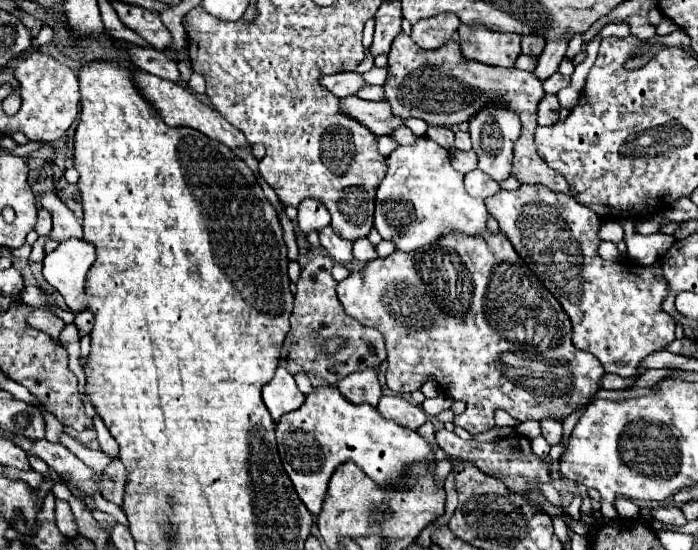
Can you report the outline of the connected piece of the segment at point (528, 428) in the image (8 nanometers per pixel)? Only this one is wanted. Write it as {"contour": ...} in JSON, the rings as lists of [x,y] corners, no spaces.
{"contour":[[[525,421],[525,423],[519,423],[517,425],[517,433],[533,439],[537,435],[541,435],[541,427],[539,427],[539,421]]]}

